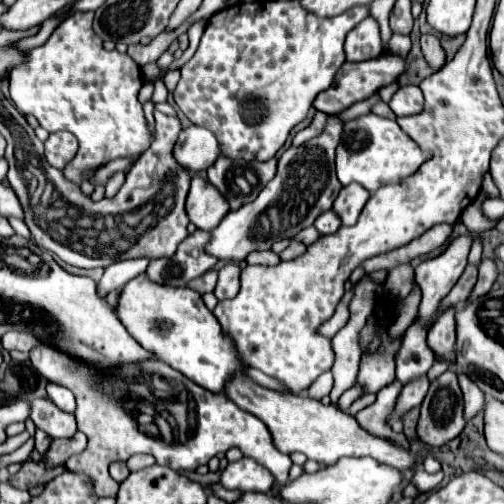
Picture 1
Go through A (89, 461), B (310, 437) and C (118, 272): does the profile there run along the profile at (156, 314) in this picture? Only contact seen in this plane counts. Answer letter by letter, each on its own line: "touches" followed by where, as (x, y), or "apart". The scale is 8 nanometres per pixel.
A: touches (188, 377)
B: touches (231, 379)
C: touches (133, 279)

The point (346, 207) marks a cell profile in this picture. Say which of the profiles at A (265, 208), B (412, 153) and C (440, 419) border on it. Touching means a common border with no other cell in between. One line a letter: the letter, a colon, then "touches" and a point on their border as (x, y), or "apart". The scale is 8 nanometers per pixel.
A: touches (335, 197)
B: touches (360, 185)
C: apart

